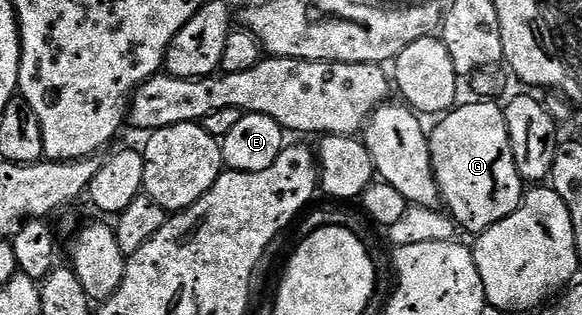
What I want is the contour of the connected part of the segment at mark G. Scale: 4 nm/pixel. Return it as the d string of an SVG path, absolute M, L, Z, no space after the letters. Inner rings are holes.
M476 99L470 105L458 104L440 118L441 121L429 133L429 150L431 161L441 188L441 198L447 208L449 217L458 226L472 235L480 235L495 223L499 223L507 215L511 215L522 203L523 182L515 167L515 159L511 151L511 139L507 131L504 108L493 99Z

